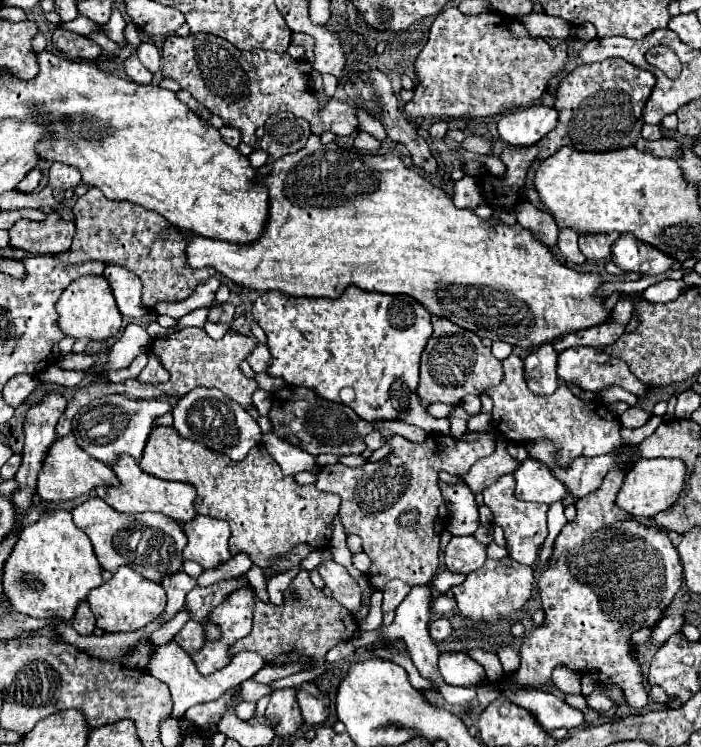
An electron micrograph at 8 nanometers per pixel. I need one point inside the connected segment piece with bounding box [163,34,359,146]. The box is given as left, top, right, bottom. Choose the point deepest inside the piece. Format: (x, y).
(244, 88)

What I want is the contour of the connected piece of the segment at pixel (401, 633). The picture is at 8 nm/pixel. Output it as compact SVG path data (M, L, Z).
M419 584L419 586L413 586L411 592L407 594L407 598L399 604L397 608L397 614L395 614L395 620L393 624L389 626L381 626L379 630L375 632L363 632L359 630L351 642L359 648L359 646L365 646L365 644L373 644L373 642L393 642L393 640L403 640L407 644L407 650L409 650L409 656L413 658L413 664L415 668L421 672L423 678L429 678L435 686L439 686L439 694L445 698L447 704L457 704L459 700L475 700L477 692L475 688L455 688L455 686L447 686L439 674L439 668L437 668L437 658L439 658L439 648L435 646L433 638L429 636L429 630L427 630L427 624L431 620L431 596L433 596L433 588L429 584Z

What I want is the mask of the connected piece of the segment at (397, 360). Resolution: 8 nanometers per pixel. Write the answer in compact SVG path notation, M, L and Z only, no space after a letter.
M349 286L337 300L329 298L297 298L283 292L265 292L253 304L253 320L265 330L271 360L269 376L283 378L287 384L297 384L315 390L321 398L339 402L339 392L345 386L355 390L355 400L349 404L359 418L367 422L401 420L423 428L427 434L449 436L449 420L433 418L417 394L419 386L419 358L431 336L431 314L409 296L389 296L365 292Z

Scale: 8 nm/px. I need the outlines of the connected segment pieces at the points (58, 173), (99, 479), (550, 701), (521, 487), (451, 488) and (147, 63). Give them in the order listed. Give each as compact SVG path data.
M55 162L49 170L49 190L67 190L81 184L81 172L69 164Z
M73 434L55 438L55 442L49 446L47 456L43 460L43 466L39 470L37 478L37 494L43 498L43 502L69 502L83 494L89 494L97 486L117 486L117 476L113 470L95 458L89 458L85 450L77 446L77 440Z
M503 688L501 694L511 702L515 702L517 706L535 712L537 722L545 730L577 728L585 722L585 716L579 708L569 706L565 700L559 700L549 692L533 690L533 688Z
M533 458L521 462L521 466L515 470L513 476L517 480L515 496L519 500L543 502L551 506L563 500L563 496L567 494L565 486L551 474L551 470Z
M439 482L439 488L441 494L445 496L445 504L449 510L447 530L451 532L451 536L475 534L475 530L479 528L479 514L477 514L477 502L469 486Z
M151 42L139 46L139 60L149 72L159 72L161 70L161 54L155 48L155 44L151 44Z

